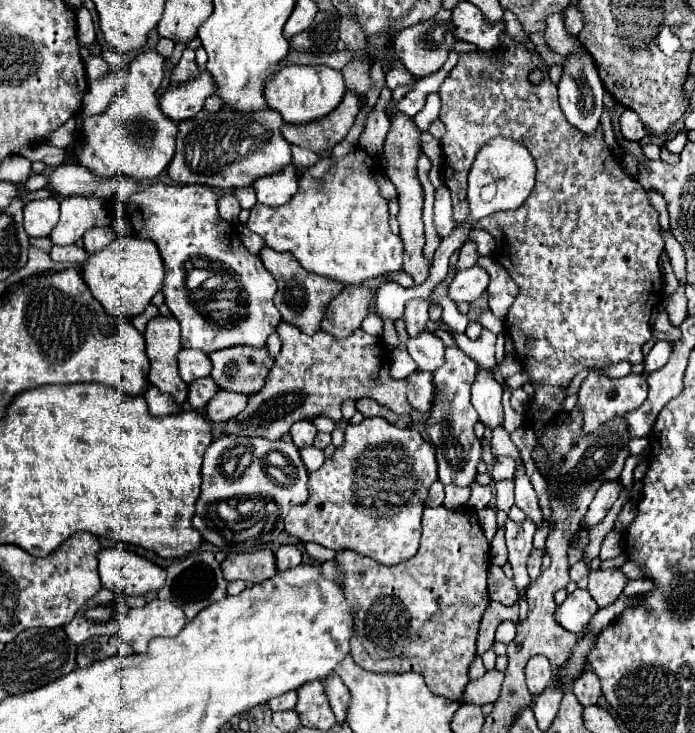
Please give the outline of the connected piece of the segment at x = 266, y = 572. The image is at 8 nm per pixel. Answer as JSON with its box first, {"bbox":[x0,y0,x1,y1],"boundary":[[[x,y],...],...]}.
{"bbox":[222,550,278,584],"boundary":[[[256,550],[244,554],[228,554],[222,562],[222,572],[228,582],[244,580],[248,584],[260,584],[278,572],[272,550]]]}

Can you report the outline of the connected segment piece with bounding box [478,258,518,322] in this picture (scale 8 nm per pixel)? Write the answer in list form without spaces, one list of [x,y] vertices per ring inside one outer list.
[[[478,258],[478,264],[490,272],[490,286],[488,286],[488,304],[492,314],[504,322],[504,316],[508,314],[508,308],[512,306],[512,300],[518,294],[518,286],[512,278],[508,278],[508,272],[494,260],[494,258]]]

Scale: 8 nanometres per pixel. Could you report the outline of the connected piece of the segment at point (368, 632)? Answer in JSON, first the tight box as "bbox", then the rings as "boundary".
{"bbox":[336,506,490,700],"boundary":[[[426,506],[424,516],[422,516],[422,540],[420,540],[418,554],[414,558],[410,558],[408,562],[402,562],[398,566],[382,566],[380,562],[376,562],[376,560],[372,560],[372,558],[368,558],[364,554],[352,552],[352,550],[338,550],[336,552],[336,564],[338,564],[338,574],[342,576],[338,584],[344,588],[344,596],[346,596],[348,604],[350,604],[350,608],[352,608],[354,632],[352,632],[352,640],[350,640],[350,654],[356,660],[356,664],[360,664],[362,668],[368,668],[372,672],[392,672],[392,674],[416,672],[426,680],[428,688],[434,694],[446,696],[450,700],[458,700],[460,692],[464,690],[464,686],[468,682],[468,666],[476,656],[476,636],[478,636],[480,620],[482,620],[484,610],[490,604],[488,590],[486,590],[486,574],[488,574],[488,568],[490,568],[490,542],[484,536],[484,530],[482,530],[482,526],[480,526],[480,522],[476,518],[476,512],[472,508],[450,510],[446,506],[438,506],[438,508]]]}

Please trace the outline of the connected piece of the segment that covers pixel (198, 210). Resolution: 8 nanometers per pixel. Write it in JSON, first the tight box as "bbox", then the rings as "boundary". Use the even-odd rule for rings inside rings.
{"bbox":[127,184,280,354],"boundary":[[[154,184],[138,194],[134,194],[127,205],[127,209],[136,209],[132,214],[132,226],[136,230],[138,238],[146,238],[156,242],[166,276],[164,276],[164,296],[166,304],[172,310],[172,314],[178,318],[182,328],[182,348],[194,348],[204,354],[232,348],[236,344],[248,344],[252,348],[266,348],[266,340],[270,334],[276,332],[276,326],[280,324],[280,312],[276,310],[272,298],[276,294],[276,280],[272,274],[264,268],[264,262],[260,256],[252,256],[238,232],[232,232],[234,228],[228,224],[222,224],[226,220],[218,214],[218,196],[208,186],[200,184]],[[182,258],[208,258],[218,260],[226,264],[230,270],[234,270],[240,276],[240,288],[244,290],[244,316],[234,314],[232,326],[220,328],[218,324],[212,324],[212,320],[198,312],[190,304],[190,292],[186,290],[186,268],[182,268]]]}

